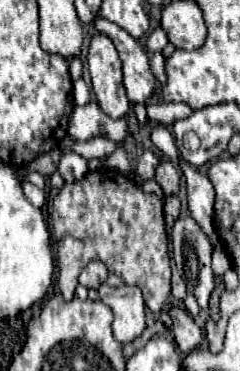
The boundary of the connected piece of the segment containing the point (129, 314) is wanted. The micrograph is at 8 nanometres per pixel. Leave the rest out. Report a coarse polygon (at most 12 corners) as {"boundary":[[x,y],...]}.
{"boundary":[[103,284],[99,298],[113,310],[113,336],[133,342],[145,330],[137,286]]}

